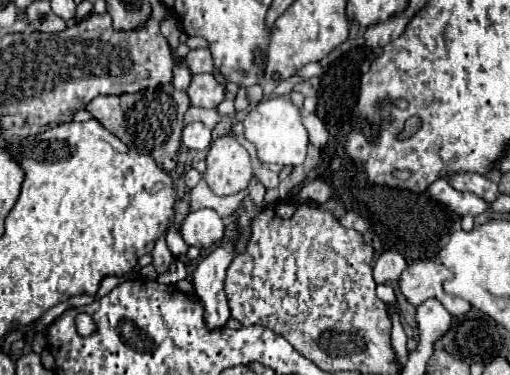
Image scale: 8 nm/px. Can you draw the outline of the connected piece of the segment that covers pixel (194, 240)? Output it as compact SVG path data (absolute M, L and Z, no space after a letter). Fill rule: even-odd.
M198 209L198 211L192 211L184 219L180 233L188 245L202 249L202 247L216 245L218 239L222 239L224 229L226 229L226 225L216 211Z

